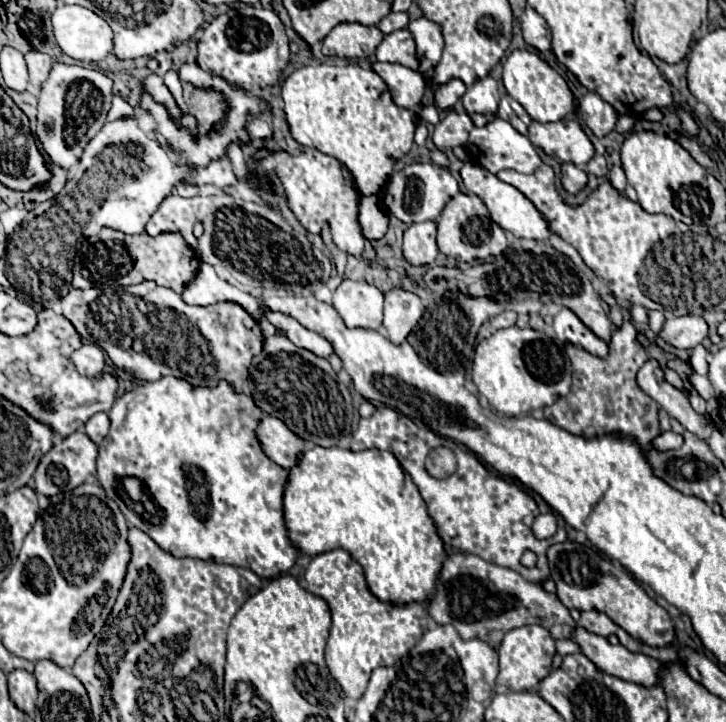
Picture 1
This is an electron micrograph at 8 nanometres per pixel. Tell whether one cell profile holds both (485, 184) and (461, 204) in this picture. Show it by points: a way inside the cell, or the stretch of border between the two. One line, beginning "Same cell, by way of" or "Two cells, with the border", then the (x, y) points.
Two cells, with the border (467, 192), (475, 193), (485, 203), (485, 206), (487, 206), (491, 213), (491, 218), (503, 230), (506, 230), (508, 235)

